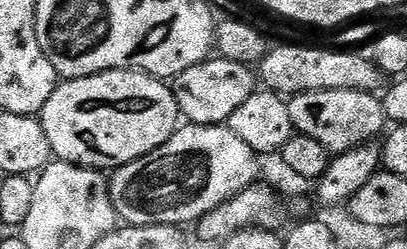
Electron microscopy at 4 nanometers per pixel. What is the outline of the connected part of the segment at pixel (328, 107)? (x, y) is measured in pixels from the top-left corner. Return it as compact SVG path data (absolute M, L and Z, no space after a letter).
M313 90L305 94L297 94L287 100L289 106L289 118L293 122L296 133L300 136L313 138L313 142L321 142L329 154L348 152L354 148L366 145L373 136L384 131L385 113L383 104L378 95L357 90Z

